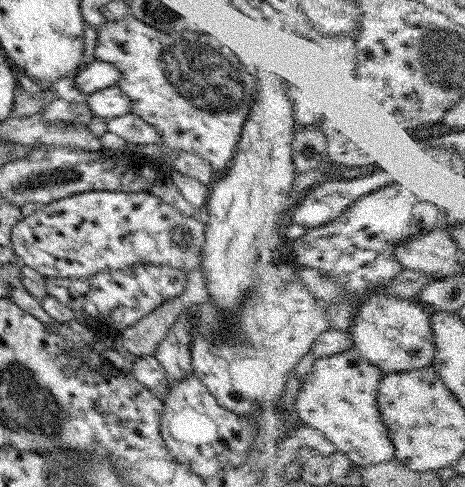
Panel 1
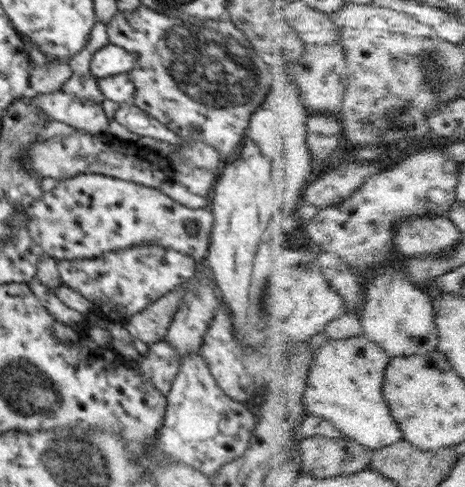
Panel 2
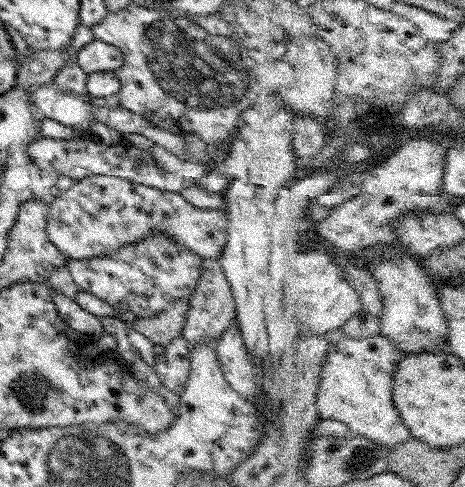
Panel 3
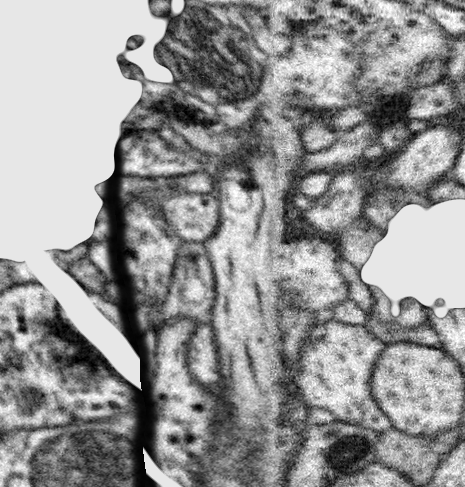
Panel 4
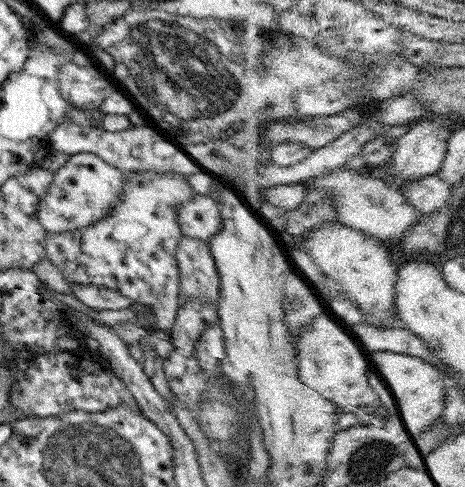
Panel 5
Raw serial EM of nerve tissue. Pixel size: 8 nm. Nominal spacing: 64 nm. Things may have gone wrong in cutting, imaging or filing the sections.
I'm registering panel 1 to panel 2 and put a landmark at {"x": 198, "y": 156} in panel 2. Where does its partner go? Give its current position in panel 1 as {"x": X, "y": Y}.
{"x": 194, "y": 161}

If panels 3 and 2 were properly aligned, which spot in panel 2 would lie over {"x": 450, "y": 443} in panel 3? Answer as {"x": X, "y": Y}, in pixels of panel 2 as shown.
{"x": 437, "y": 441}

